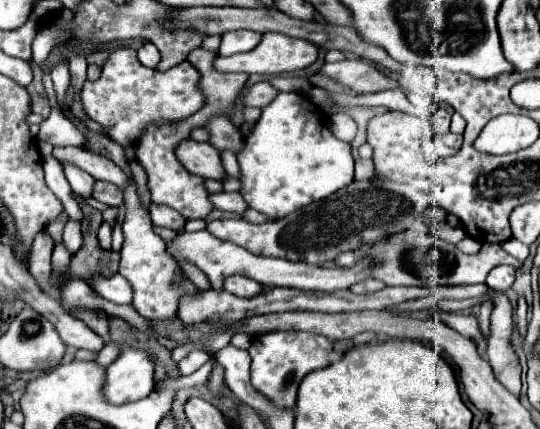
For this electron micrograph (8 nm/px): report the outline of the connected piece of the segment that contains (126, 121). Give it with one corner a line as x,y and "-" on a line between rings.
120,48
110,54
103,65
101,77
83,85
81,101
87,115
93,121
101,123
113,141
127,147
139,139
149,123
181,121
199,111
203,105
203,95
197,89
197,71
189,61
183,61
173,69
161,73
143,67
135,50

